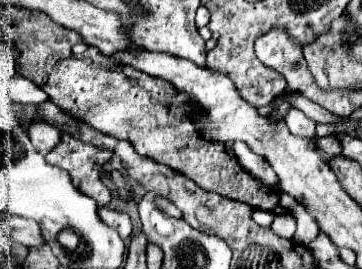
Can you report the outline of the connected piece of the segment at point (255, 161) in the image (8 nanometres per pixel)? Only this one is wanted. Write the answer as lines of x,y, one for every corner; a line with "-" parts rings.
234,142
234,152
242,164
242,168
246,172
250,172
256,180
260,180
264,186
272,188
276,186
276,172
272,172
272,166
268,164
268,160
264,160
264,156
260,154
254,154
244,142

